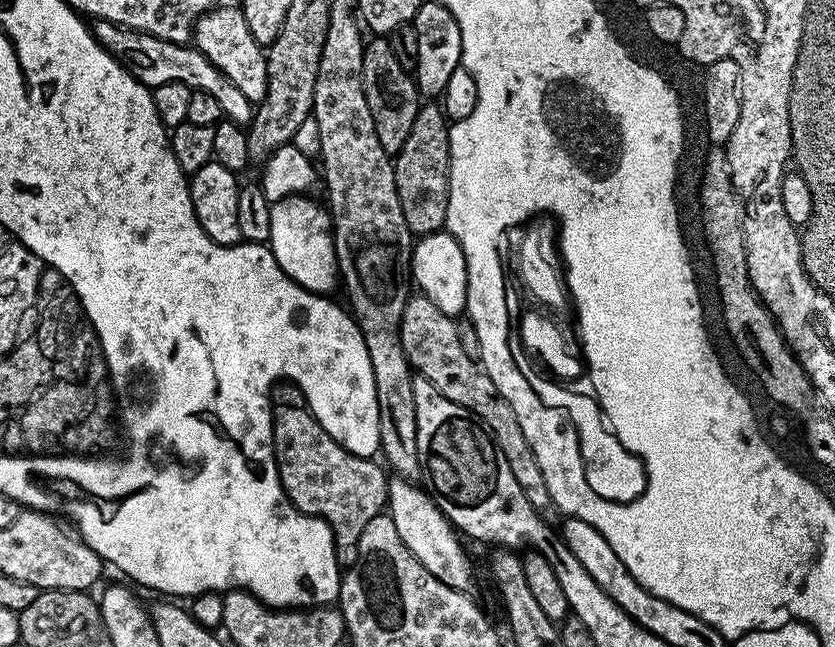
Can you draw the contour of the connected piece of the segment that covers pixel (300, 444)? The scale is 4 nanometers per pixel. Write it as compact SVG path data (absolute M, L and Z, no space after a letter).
M277 403L272 414L272 441L280 485L297 512L318 516L332 527L336 563L351 566L356 561L356 547L358 538L362 538L362 530L366 530L370 518L385 511L389 477L384 476L385 469L380 469L375 459L343 448L314 419L307 407L299 407Z

